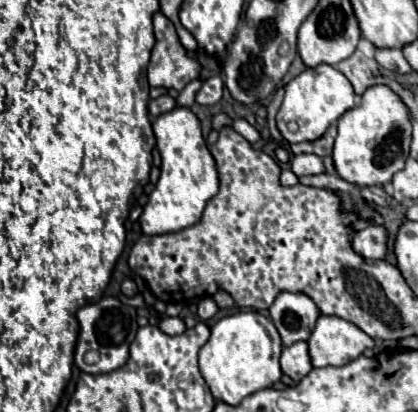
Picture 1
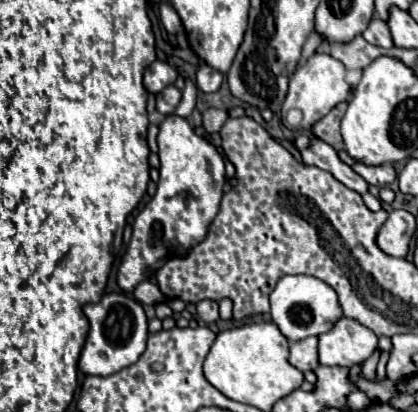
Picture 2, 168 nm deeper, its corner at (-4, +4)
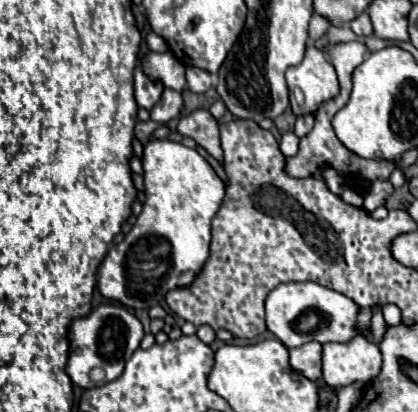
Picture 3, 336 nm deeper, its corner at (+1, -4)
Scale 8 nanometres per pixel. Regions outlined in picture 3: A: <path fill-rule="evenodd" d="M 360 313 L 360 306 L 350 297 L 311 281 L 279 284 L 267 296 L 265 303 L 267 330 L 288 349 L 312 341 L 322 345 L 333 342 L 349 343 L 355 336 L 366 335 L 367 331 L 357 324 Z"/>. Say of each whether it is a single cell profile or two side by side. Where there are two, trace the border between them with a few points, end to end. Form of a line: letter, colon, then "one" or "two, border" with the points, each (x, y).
A: one

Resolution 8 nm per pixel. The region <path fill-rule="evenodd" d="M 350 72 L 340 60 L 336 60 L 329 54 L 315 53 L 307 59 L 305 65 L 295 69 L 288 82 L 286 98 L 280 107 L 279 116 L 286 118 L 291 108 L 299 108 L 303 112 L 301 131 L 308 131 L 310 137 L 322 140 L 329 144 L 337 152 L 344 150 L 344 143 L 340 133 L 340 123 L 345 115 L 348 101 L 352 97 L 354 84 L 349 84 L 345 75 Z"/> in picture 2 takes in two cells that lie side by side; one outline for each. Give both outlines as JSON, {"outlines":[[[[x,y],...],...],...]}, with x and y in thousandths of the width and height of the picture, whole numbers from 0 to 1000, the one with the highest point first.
{"outlines":[[[[754,129],[734,143],[730,158],[706,167],[689,199],[689,221],[684,238],[670,260],[667,282],[684,286],[687,272],[696,262],[715,262],[725,272],[725,296],[720,296],[720,318],[742,318],[754,299],[761,299],[778,284],[794,262],[806,252],[828,248],[842,235],[847,204],[835,204],[825,182],[835,184],[837,175],[825,165],[813,146],[804,146],[787,131]]],[[[833,245],[806,252],[785,277],[778,279],[761,299],[754,299],[742,313],[742,333],[770,340],[787,350],[806,369],[823,364],[823,347],[813,323],[813,299],[825,279]]]]}

